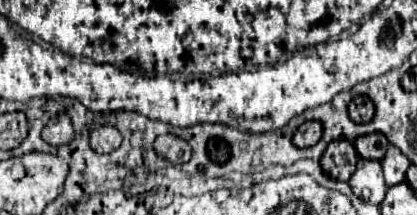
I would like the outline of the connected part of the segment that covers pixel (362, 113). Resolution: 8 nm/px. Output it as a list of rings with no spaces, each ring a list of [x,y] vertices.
[[[355,96],[349,104],[349,116],[353,122],[369,122],[375,114],[375,106],[369,96]]]

